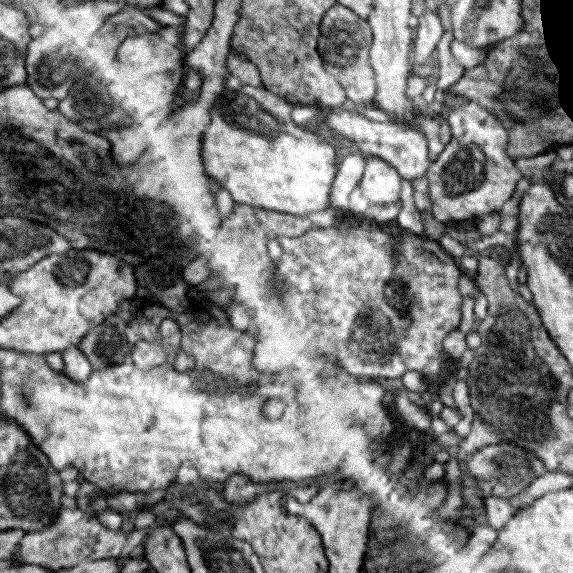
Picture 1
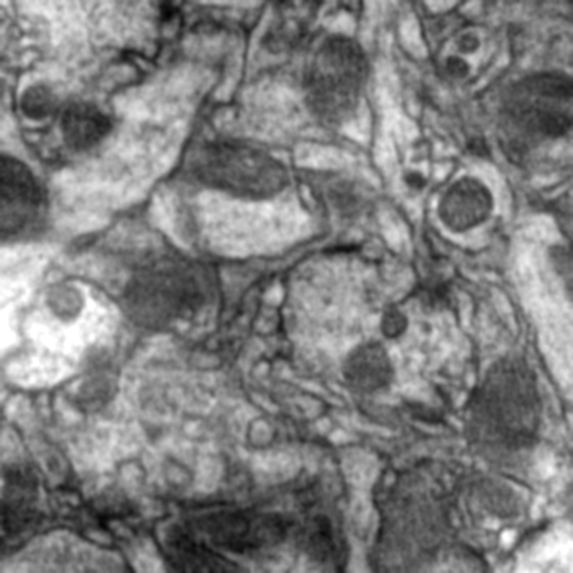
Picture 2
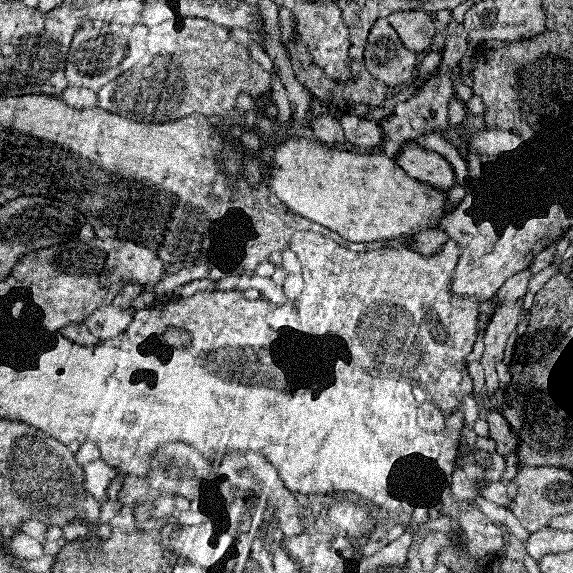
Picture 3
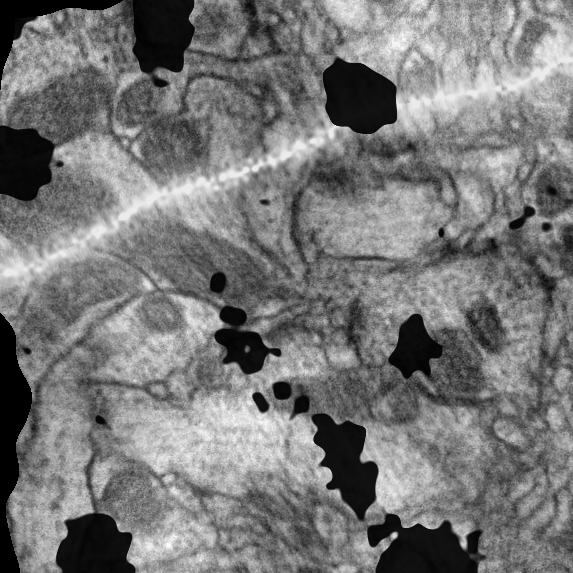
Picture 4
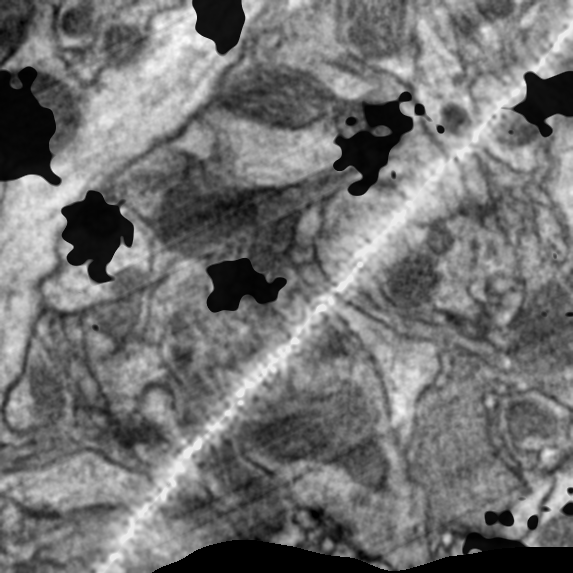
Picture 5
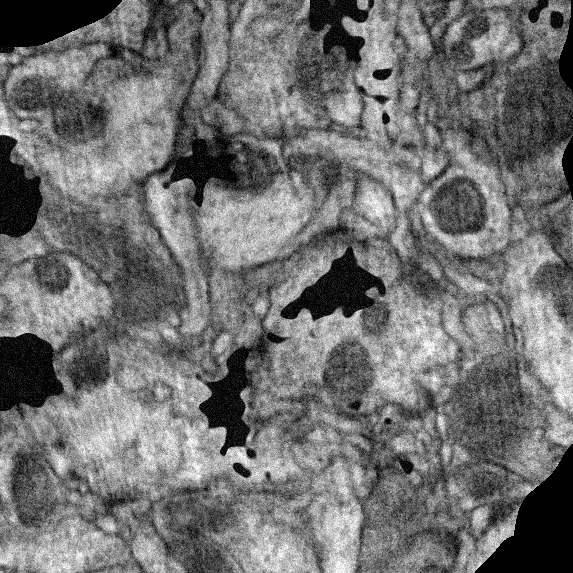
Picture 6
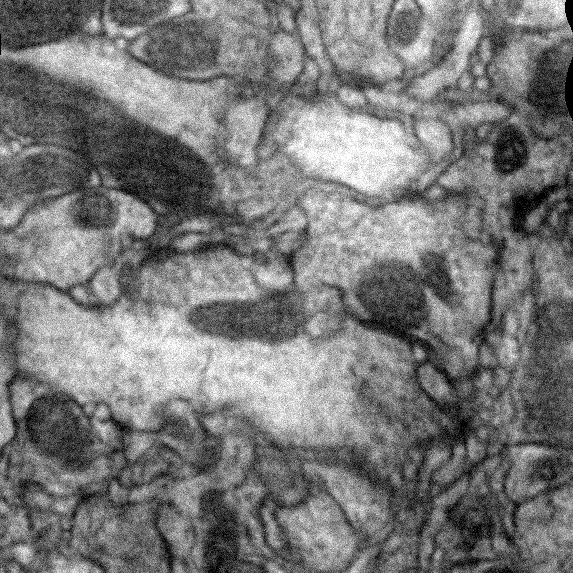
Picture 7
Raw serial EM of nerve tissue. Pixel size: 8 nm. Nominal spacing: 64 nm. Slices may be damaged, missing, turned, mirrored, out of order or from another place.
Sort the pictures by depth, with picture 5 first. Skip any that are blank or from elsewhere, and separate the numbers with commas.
5, 2, 6, 1, 4, 7, 3

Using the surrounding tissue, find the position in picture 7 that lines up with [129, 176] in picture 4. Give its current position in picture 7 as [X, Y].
[125, 73]

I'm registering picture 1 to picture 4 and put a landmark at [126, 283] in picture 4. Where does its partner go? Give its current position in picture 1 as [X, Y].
[39, 244]

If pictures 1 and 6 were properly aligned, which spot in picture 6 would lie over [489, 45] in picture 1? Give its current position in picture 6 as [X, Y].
[485, 67]

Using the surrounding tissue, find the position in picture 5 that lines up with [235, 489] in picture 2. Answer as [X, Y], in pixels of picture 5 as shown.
[275, 398]

